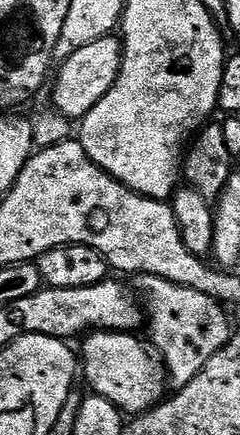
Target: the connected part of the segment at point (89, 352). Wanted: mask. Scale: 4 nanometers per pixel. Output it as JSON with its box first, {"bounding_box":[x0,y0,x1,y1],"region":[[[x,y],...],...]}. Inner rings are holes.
{"bounding_box":[82,331,169,417],"region":[[[97,331],[82,340],[82,378],[83,375],[87,378],[94,394],[105,397],[127,417],[143,415],[150,407],[156,407],[158,403],[163,402],[169,391],[169,376],[162,362],[148,350],[145,343],[143,348],[139,337],[135,333]]]}

